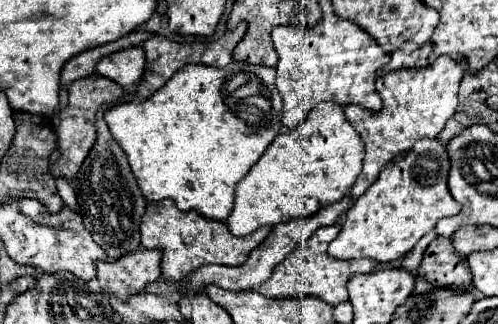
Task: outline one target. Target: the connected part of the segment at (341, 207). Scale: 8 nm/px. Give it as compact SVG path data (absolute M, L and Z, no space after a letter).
M345 196L345 198L341 198L339 202L333 202L333 204L325 206L325 208L321 208L321 210L319 210L317 214L313 214L313 216L307 216L307 218L301 218L301 220L297 218L297 220L289 220L289 222L283 222L283 224L273 226L271 234L265 238L265 242L261 242L261 246L257 246L257 248L249 254L249 258L247 258L245 264L241 264L241 266L223 266L223 264L207 264L207 266L201 266L199 270L195 270L195 272L191 274L191 278L189 278L189 288L185 290L185 294L187 294L187 292L201 292L203 286L207 286L207 284L217 284L217 286L221 286L221 288L225 288L225 290L249 290L249 288L255 290L255 288L259 288L259 286L271 276L273 268L275 268L277 264L281 264L283 258L285 258L295 246L301 246L303 242L307 242L309 236L311 236L317 228L329 226L329 224L337 224L337 220L347 214L351 202L353 202L353 198L351 198L351 196Z

